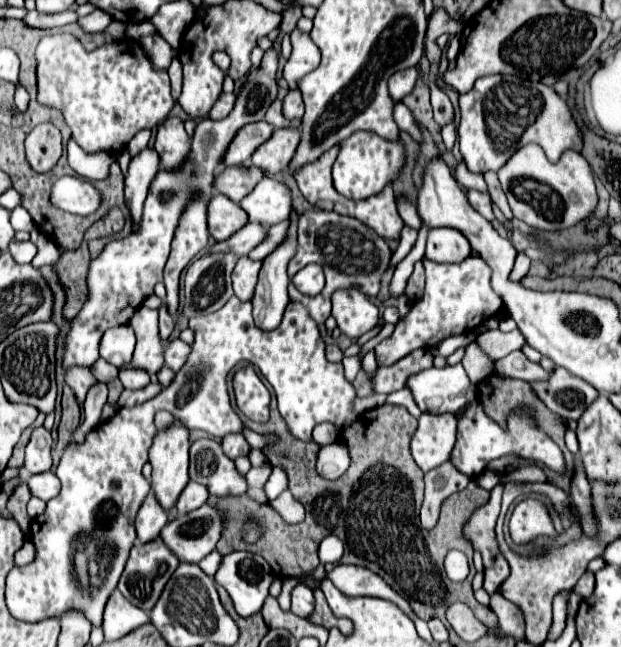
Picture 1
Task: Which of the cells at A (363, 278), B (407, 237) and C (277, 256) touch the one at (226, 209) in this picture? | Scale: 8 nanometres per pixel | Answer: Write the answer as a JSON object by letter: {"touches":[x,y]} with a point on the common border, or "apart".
{"A":"apart","B":"apart","C":"apart"}

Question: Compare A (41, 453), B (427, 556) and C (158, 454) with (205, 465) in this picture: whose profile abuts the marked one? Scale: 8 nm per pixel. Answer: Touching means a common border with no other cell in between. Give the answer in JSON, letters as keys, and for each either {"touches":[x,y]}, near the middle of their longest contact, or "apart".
{"A":"apart","B":{"touches":[227,496]},"C":{"touches":[188,460]}}

